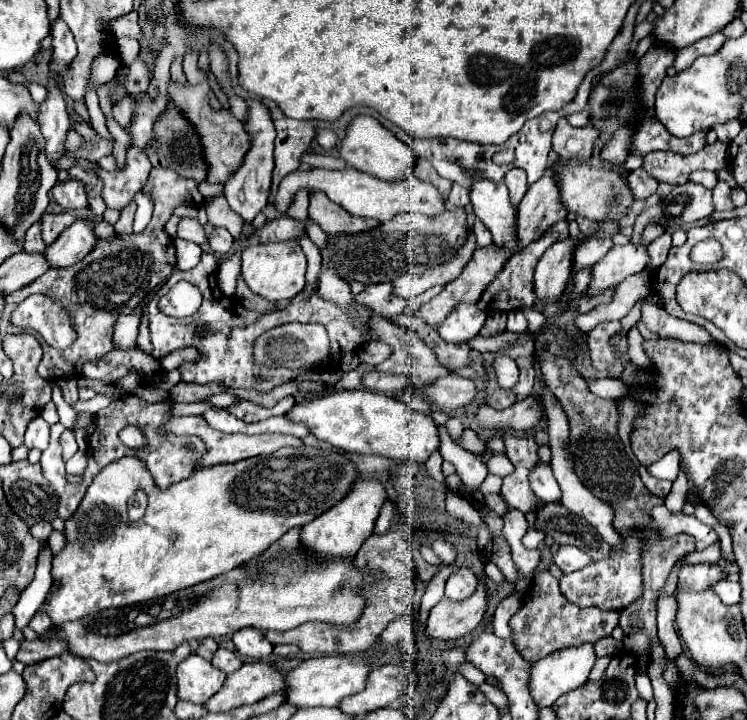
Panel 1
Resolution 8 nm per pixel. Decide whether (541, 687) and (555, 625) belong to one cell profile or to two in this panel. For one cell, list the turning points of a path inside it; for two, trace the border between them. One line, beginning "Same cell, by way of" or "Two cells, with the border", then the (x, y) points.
Two cells, with the border (531, 663), (548, 657), (548, 654), (552, 654), (556, 650), (581, 646), (585, 643), (594, 645)

